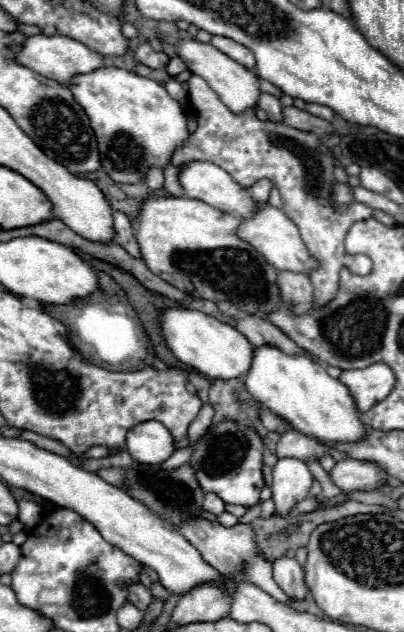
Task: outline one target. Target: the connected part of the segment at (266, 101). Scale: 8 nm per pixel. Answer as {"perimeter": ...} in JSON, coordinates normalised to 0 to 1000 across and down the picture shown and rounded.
{"perimeter":[[[644,146],[639,168],[663,177],[663,187],[668,187],[668,190],[698,193],[698,165],[688,161],[683,152],[673,152],[673,149],[663,149],[663,146]]]}

